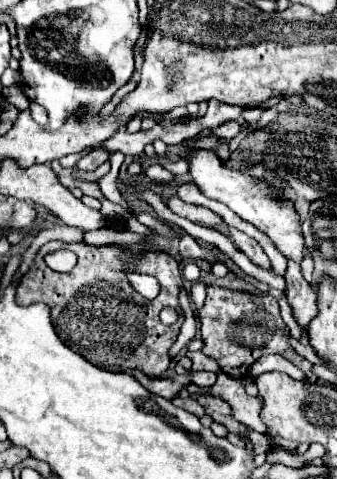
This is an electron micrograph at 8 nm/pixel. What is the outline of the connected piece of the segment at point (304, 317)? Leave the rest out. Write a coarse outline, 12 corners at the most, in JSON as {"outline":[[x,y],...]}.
{"outline":[[288,261],[286,297],[292,317],[308,327],[316,317],[316,293],[300,265]]}

